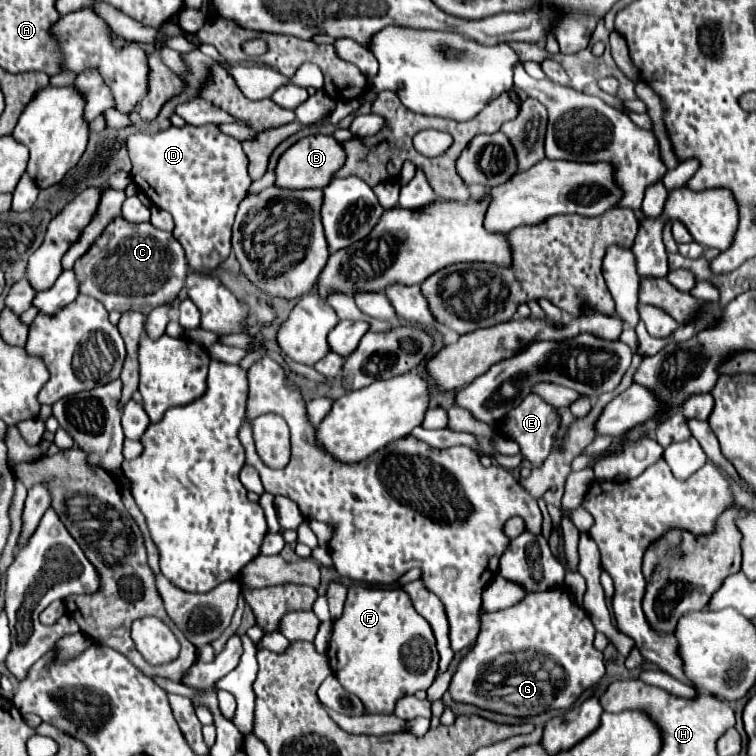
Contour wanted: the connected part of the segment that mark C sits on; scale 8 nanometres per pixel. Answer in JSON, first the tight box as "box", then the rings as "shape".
{"box":[74,217,188,315],"shape":[[[118,217],[106,225],[106,231],[102,231],[102,235],[94,241],[94,247],[90,247],[90,251],[86,251],[86,255],[82,255],[78,263],[74,263],[74,273],[78,279],[80,295],[98,299],[100,303],[104,303],[106,311],[142,311],[142,315],[148,315],[152,309],[172,305],[176,301],[182,285],[186,283],[188,261],[182,245],[178,243],[178,239],[174,239],[172,233],[160,231],[150,223],[130,223],[124,217]]]}

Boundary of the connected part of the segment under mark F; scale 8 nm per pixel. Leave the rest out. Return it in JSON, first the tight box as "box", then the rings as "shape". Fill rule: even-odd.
{"box":[326,585,438,715],"shape":[[[350,585],[344,613],[334,621],[334,633],[326,655],[330,659],[332,673],[346,691],[354,693],[364,703],[366,715],[394,713],[396,703],[402,697],[414,695],[416,691],[426,691],[438,673],[438,651],[432,629],[428,621],[414,611],[408,595],[402,589],[372,589],[364,585]]]}

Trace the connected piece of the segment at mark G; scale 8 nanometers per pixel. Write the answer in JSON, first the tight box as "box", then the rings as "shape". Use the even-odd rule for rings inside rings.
{"box":[448,587,604,717],"shape":[[[564,587],[530,593],[510,609],[482,615],[482,629],[474,647],[460,659],[448,693],[456,703],[470,703],[510,717],[536,717],[546,711],[570,709],[574,701],[604,677],[602,653],[592,647],[594,625],[586,611],[572,605]]]}

